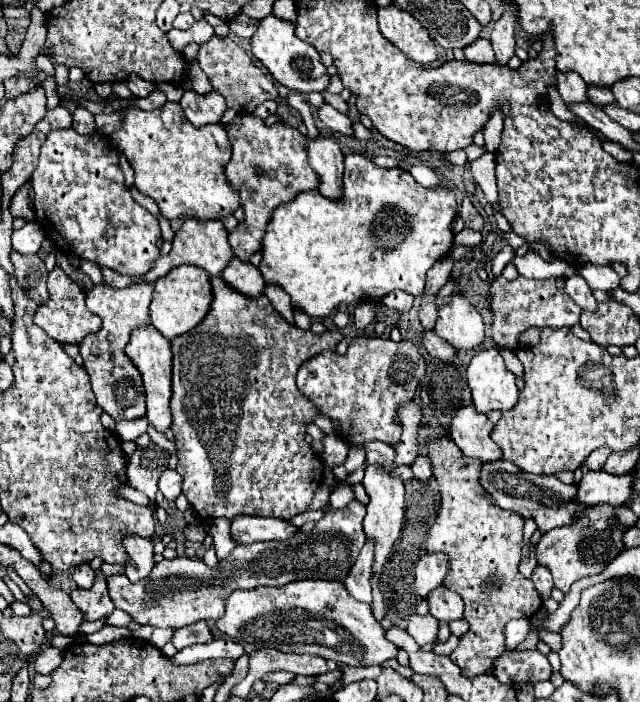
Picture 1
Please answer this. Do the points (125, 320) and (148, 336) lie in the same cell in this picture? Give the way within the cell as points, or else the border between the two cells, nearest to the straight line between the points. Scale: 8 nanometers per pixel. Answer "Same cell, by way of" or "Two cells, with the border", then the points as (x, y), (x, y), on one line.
Two cells, with the border (146, 416), (146, 395), (141, 374), (135, 367), (135, 364), (125, 355), (124, 350), (129, 342), (131, 331), (135, 327), (150, 324)

